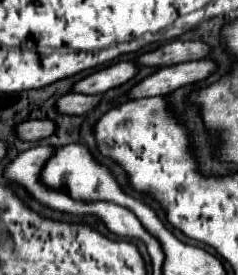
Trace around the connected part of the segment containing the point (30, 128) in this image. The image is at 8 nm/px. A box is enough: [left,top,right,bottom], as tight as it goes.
[17,119,57,141]

